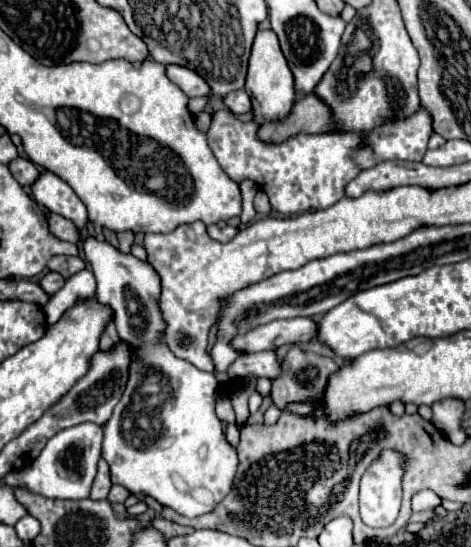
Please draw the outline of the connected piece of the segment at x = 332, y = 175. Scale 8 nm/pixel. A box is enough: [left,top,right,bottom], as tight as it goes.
[207,108,433,214]

